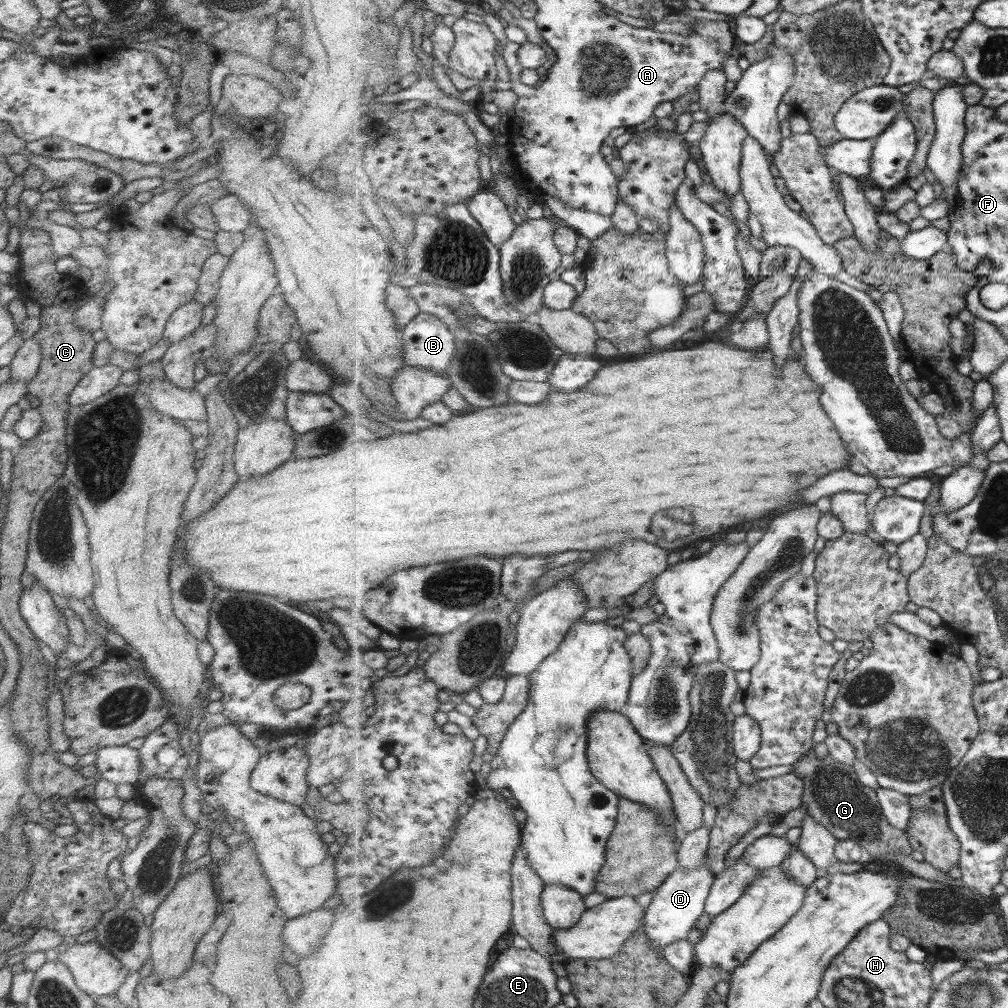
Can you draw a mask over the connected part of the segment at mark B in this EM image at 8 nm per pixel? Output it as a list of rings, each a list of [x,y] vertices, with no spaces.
[[[421,311],[404,329],[407,365],[433,369],[448,376],[448,366],[455,358],[455,337],[440,318]]]

